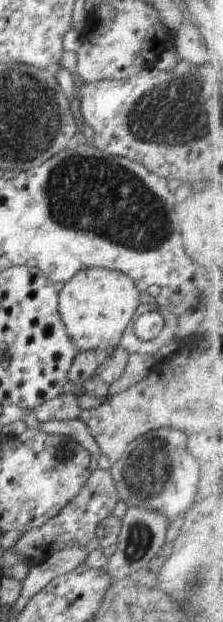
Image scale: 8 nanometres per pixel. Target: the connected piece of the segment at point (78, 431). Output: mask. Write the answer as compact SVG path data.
M79 418L62 421L42 421L41 423L41 426L38 425L37 427L39 431L49 435L71 437L77 443L80 443L80 446L83 446L92 456L97 457L101 454L101 450L98 444L96 444L95 438L92 438L88 426L86 426Z

